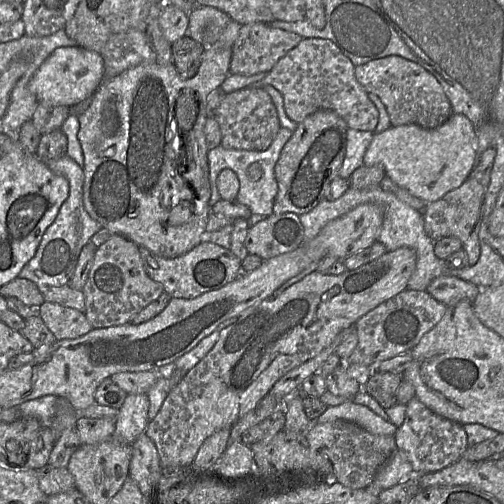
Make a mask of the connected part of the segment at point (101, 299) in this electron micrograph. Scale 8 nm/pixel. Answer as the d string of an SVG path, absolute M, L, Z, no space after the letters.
M112 235L96 249L93 264L82 289L85 316L94 329L120 326L156 301L164 292L163 286L153 281L145 271L139 247L121 235Z

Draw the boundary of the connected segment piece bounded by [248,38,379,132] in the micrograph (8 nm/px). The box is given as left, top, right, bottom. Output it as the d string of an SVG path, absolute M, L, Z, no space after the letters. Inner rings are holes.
M306 38L283 56L264 79L248 88L271 85L277 89L283 97L287 117L297 124L318 110L332 110L349 128L374 132L379 111L368 98L368 92L356 80L354 71L353 63L332 41Z

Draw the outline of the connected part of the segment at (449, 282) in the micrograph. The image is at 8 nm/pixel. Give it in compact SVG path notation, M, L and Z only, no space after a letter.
M440 276L428 285L426 292L449 307L461 300L474 302L482 289L455 276Z

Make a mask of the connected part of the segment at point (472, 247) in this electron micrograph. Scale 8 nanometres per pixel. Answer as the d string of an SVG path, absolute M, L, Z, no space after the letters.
M493 147L479 154L476 165L463 184L449 191L442 198L430 202L423 210L424 230L427 236L433 241L442 237L457 237L462 243L462 249L467 253L468 263L471 266L475 265L480 257L478 231L495 156L496 150Z

